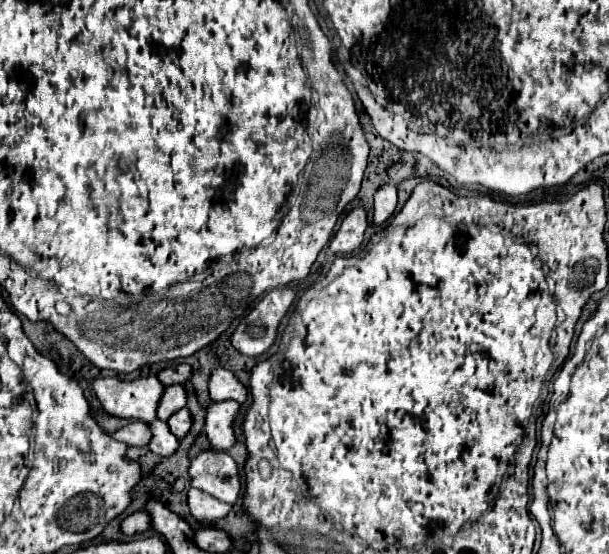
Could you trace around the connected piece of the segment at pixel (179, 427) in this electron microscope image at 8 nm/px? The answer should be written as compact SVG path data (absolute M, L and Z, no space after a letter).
M181 409L181 411L177 411L175 415L171 415L171 419L167 421L167 425L171 427L171 433L173 433L175 437L183 439L183 437L189 433L191 425L193 425L193 417L191 417L189 409Z

